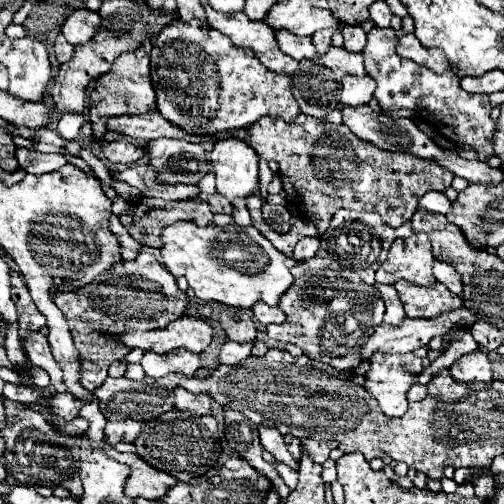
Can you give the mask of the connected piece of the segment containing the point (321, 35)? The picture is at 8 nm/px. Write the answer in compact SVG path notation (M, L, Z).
M321 30L321 32L315 32L315 34L311 36L313 46L317 48L319 54L323 54L323 52L327 52L327 50L331 48L331 34L333 34L333 32L329 32L329 30Z

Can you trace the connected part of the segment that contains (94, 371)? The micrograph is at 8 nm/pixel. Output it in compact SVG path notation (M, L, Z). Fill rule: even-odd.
M141 248L133 262L113 264L113 268L97 276L93 284L77 290L71 286L55 288L53 302L69 322L73 344L81 356L81 386L89 392L103 384L111 362L123 360L129 354L129 348L125 348L125 344L117 344L113 336L133 330L167 328L169 322L185 316L189 306L187 294L177 288L175 278L147 248Z

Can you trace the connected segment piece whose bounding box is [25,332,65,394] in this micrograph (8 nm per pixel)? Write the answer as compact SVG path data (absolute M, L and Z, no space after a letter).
M31 332L27 342L25 342L25 350L27 350L27 356L31 360L33 366L39 366L43 368L49 378L51 378L51 386L59 392L59 394L65 394L65 384L63 384L63 376L61 376L61 366L53 360L53 354L51 354L51 348L49 348L49 342L45 336L41 336L41 332Z

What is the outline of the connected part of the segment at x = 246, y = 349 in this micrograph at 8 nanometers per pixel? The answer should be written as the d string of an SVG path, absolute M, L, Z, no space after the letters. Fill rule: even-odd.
M229 340L221 346L219 362L221 364L237 364L251 356L251 348L253 348L253 342L231 342Z

